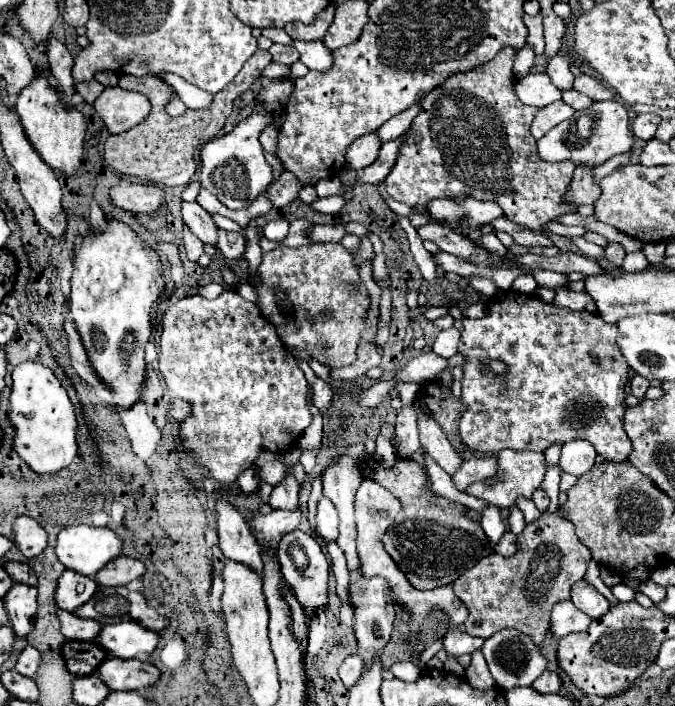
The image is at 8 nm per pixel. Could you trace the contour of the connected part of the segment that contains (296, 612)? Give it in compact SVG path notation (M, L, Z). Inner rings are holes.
M288 593L288 605L292 605L292 619L294 619L294 625L292 625L292 631L296 633L296 639L306 645L306 637L308 637L308 625L304 621L304 613L298 605L298 601L294 599L292 593Z

